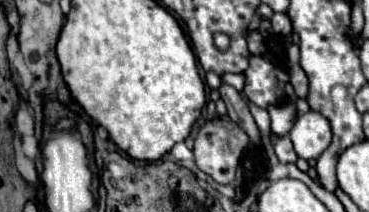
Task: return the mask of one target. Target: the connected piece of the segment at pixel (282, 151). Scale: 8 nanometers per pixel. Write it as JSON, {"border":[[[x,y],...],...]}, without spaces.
{"border":[[[285,135],[283,139],[275,141],[275,155],[281,163],[295,163],[297,161],[297,153],[293,149],[293,143],[291,139]]]}

